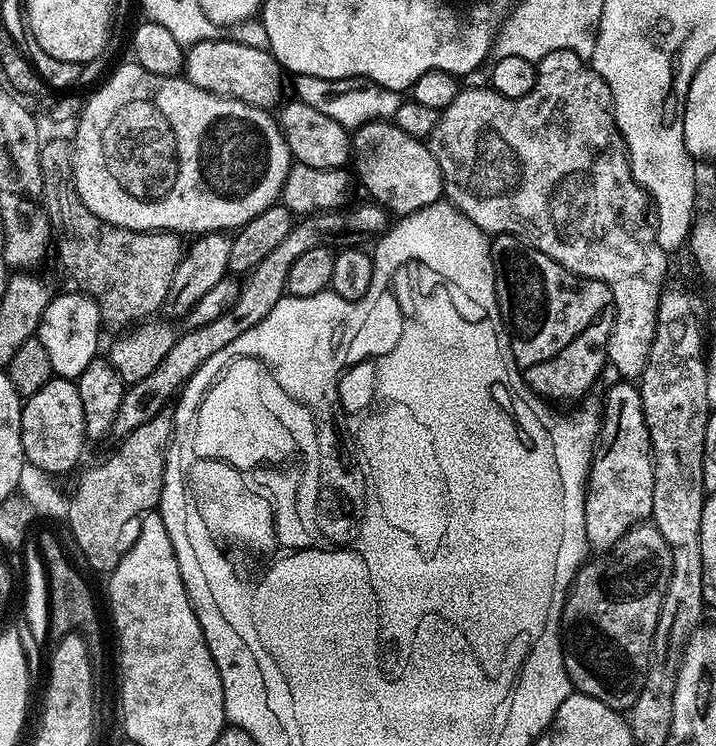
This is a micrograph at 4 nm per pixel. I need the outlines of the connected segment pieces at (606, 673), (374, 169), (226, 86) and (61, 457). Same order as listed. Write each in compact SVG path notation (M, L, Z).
M641 522L622 534L612 548L605 548L594 556L585 559L577 570L560 613L564 669L568 671L575 691L598 698L598 702L606 702L611 708L631 710L634 702L638 702L638 694L642 694L652 668L652 643L672 573L672 551L655 523Z
M371 120L367 124L361 125L360 128L355 129L354 135L352 136L352 160L354 161L354 165L356 164L357 173L355 172L355 175L358 177L358 180L358 175L360 175L360 180L364 183L365 190L372 195L369 197L371 197L375 203L384 205L385 208L387 208L391 213L394 213L397 217L408 216L412 212L422 210L444 196L444 179L442 178L440 167L434 158L431 147L429 147L429 145L423 140L410 138L410 134L406 134L406 130L398 130L398 126L394 122L389 122L387 120Z
M234 38L216 39L200 40L187 49L182 69L187 80L202 90L229 96L231 100L246 102L255 108L275 109L281 103L280 91L284 88L286 76L272 53L267 48L246 46Z
M53 378L38 390L38 394L27 397L20 409L20 433L27 463L49 474L75 469L81 463L80 455L86 445L82 398L78 395L76 380Z

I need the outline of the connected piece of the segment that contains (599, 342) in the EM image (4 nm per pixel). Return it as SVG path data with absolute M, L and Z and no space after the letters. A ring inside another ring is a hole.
M611 296L564 346L538 362L516 362L515 371L521 373L529 389L545 401L576 400L579 396L586 395L595 386L596 380L598 384L608 364L608 339L615 324L615 314L616 303Z

